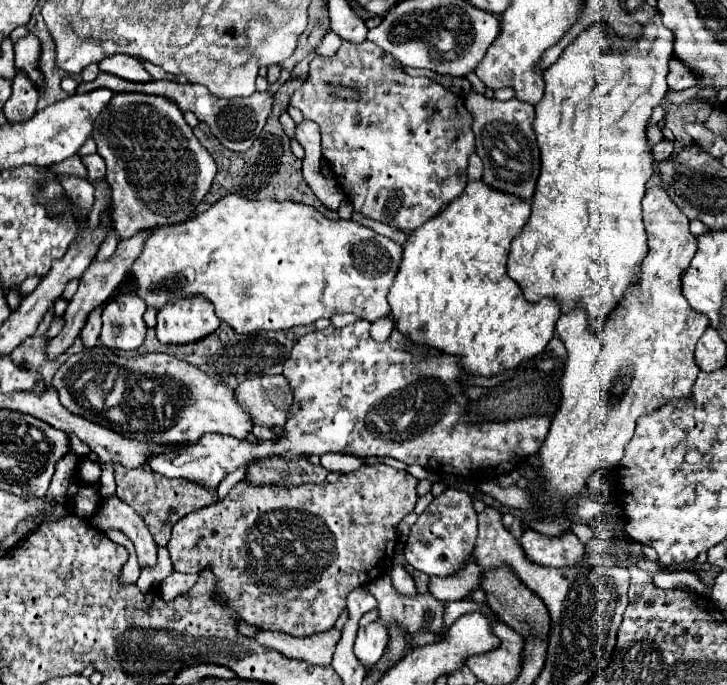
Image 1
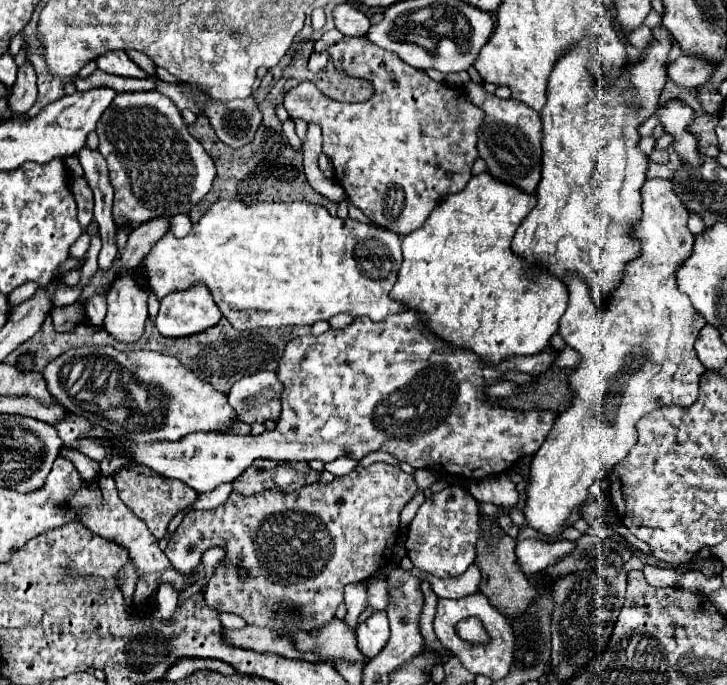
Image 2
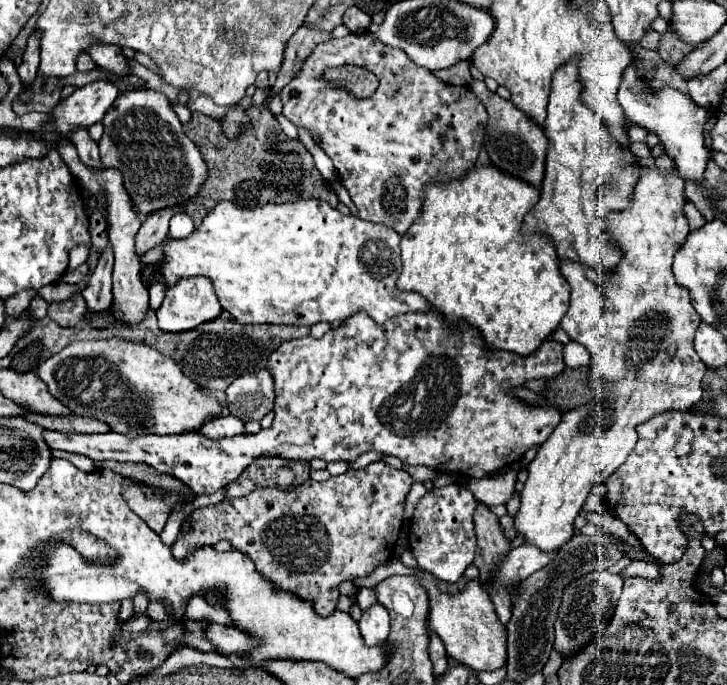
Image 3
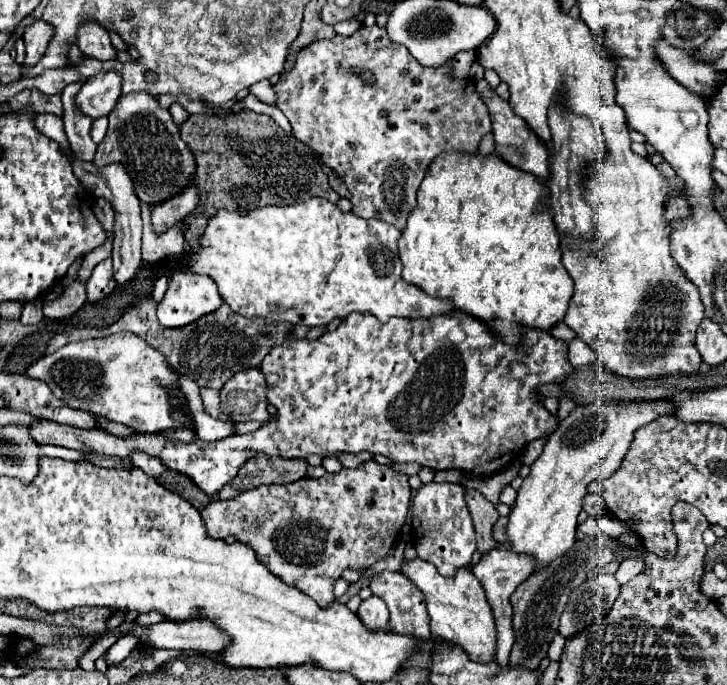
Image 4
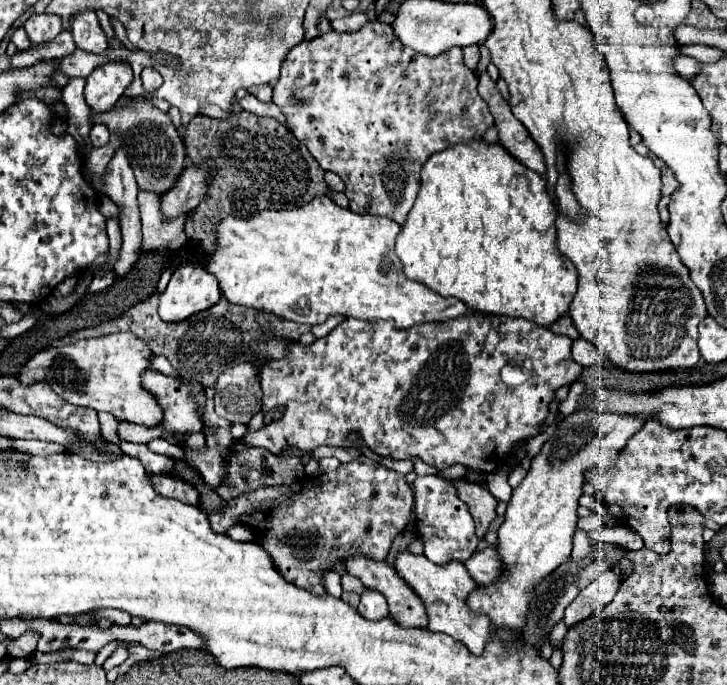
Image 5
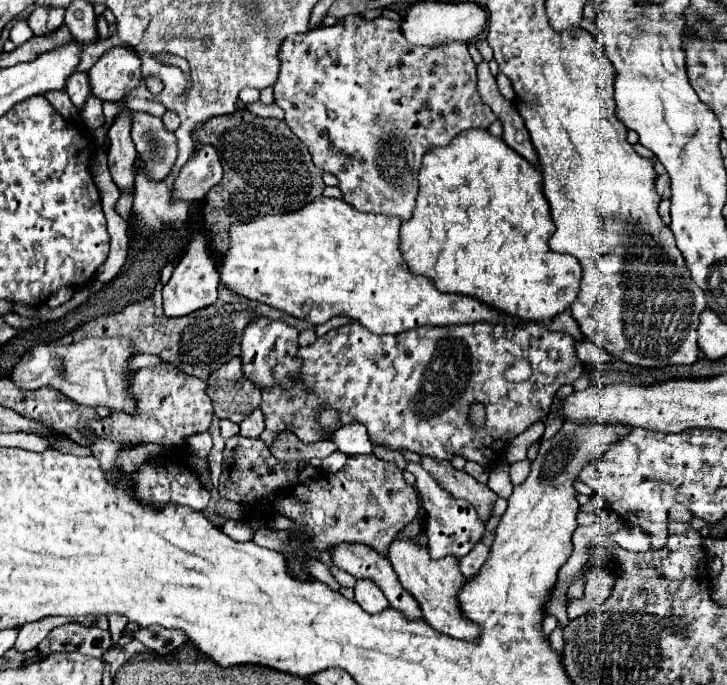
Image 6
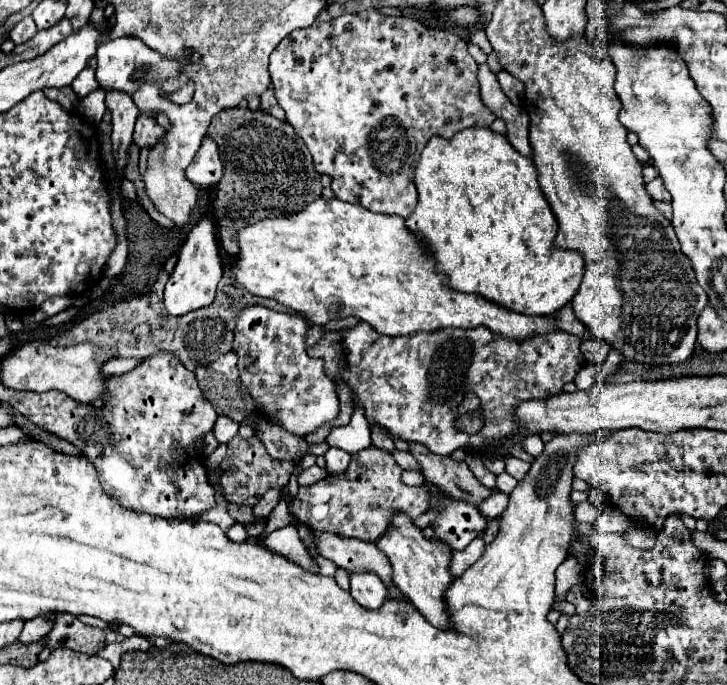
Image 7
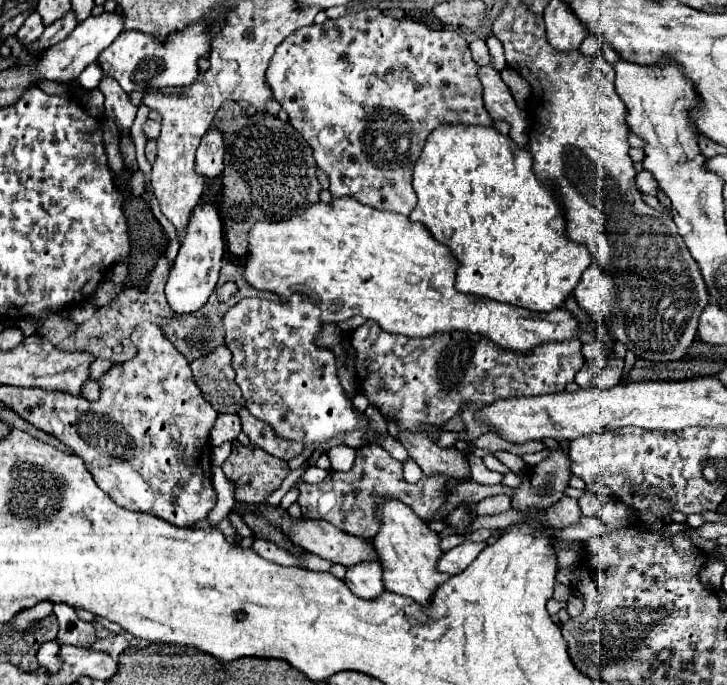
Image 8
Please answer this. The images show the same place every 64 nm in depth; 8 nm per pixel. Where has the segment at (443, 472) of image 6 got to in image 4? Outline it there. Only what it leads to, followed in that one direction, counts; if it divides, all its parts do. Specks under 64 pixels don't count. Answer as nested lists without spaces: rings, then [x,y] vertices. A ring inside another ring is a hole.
[[[468,490],[466,502],[468,502],[468,508],[472,512],[472,520],[474,520],[474,528],[476,528],[478,552],[484,554],[484,552],[492,550],[492,548],[496,548],[496,540],[492,536],[492,528],[494,528],[494,524],[498,520],[498,512],[496,512],[494,504],[488,502],[476,490]]]

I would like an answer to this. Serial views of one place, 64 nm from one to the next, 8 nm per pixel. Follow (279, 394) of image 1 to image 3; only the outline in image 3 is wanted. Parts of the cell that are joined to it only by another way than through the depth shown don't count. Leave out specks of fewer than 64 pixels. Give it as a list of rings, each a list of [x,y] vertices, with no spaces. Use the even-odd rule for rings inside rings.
[[[268,370],[240,376],[226,390],[226,406],[242,422],[262,420],[274,410],[274,380]]]

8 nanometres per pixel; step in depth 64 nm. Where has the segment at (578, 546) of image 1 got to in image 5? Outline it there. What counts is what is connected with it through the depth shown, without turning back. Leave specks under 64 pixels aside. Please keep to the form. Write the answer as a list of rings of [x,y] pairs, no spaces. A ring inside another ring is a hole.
[[[490,546],[476,552],[472,560],[464,562],[464,566],[472,574],[472,578],[482,586],[494,584],[502,576],[502,570],[504,570],[500,554],[496,552],[496,548],[490,548]]]

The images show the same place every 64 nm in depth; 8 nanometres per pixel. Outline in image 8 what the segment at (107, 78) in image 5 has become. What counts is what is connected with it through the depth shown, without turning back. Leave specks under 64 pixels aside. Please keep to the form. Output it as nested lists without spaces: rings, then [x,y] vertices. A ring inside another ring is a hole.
[[[196,22],[196,24],[190,24],[184,32],[176,32],[172,34],[166,42],[156,42],[152,36],[146,36],[142,32],[122,32],[118,36],[118,40],[114,40],[114,44],[110,44],[110,48],[104,48],[104,52],[100,52],[98,56],[98,64],[102,68],[102,74],[116,80],[124,92],[142,92],[146,88],[164,88],[164,86],[176,86],[176,88],[182,88],[182,86],[188,86],[192,84],[200,70],[198,70],[198,58],[204,56],[208,58],[208,46],[210,46],[210,40],[212,40],[212,30],[218,30],[220,24],[224,22],[216,22],[216,26],[206,26],[204,22]]]

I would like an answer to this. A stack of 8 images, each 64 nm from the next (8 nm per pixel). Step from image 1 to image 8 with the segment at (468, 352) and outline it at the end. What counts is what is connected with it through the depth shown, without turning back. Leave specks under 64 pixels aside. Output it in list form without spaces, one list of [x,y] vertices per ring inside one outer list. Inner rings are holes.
[[[458,124],[436,128],[414,166],[412,186],[418,194],[418,204],[410,220],[424,224],[440,244],[452,250],[460,264],[456,270],[456,290],[464,294],[484,296],[532,312],[550,312],[562,308],[590,264],[588,248],[564,238],[562,206],[556,202],[554,190],[536,178],[530,152],[520,150],[492,126]]]

